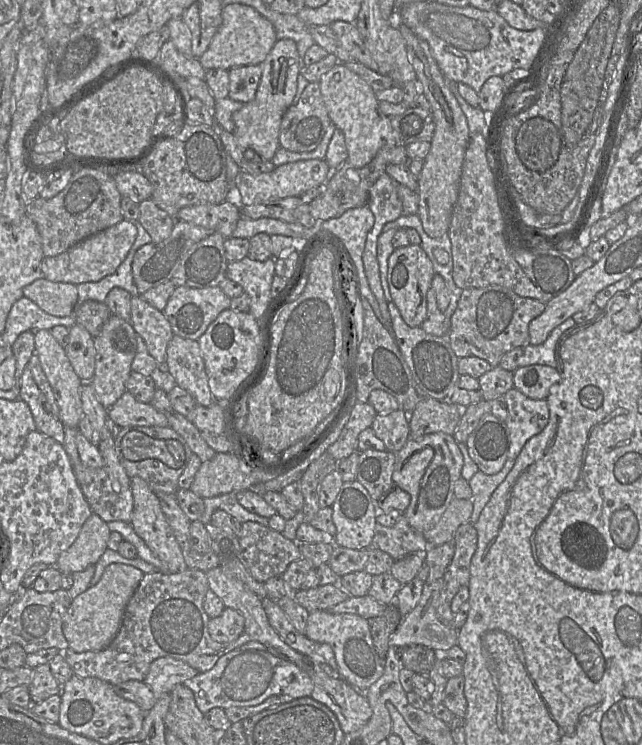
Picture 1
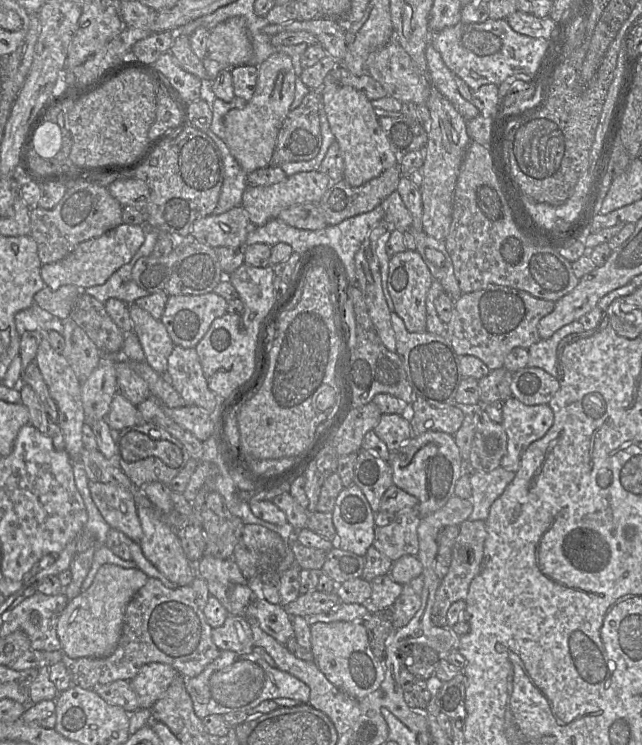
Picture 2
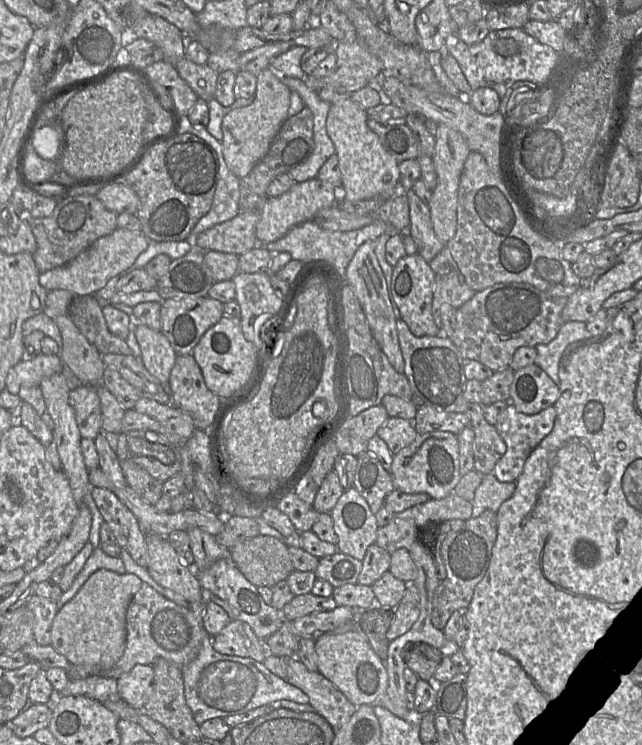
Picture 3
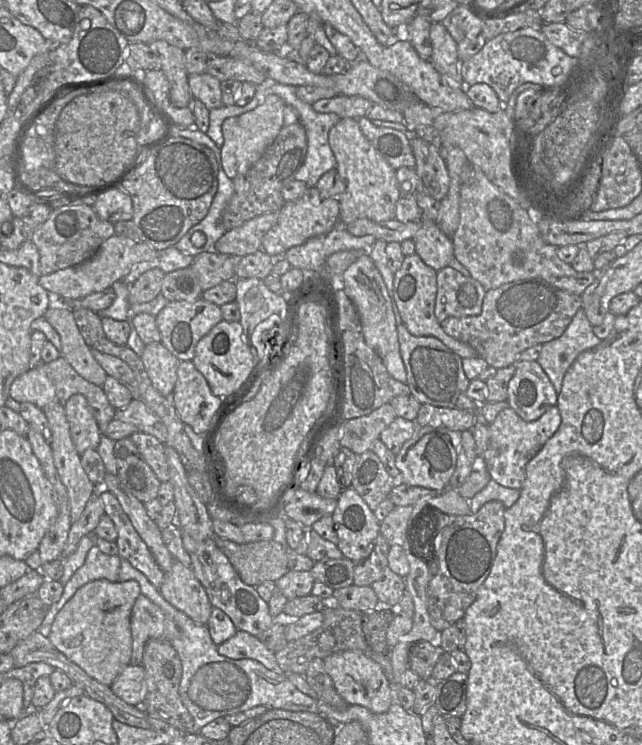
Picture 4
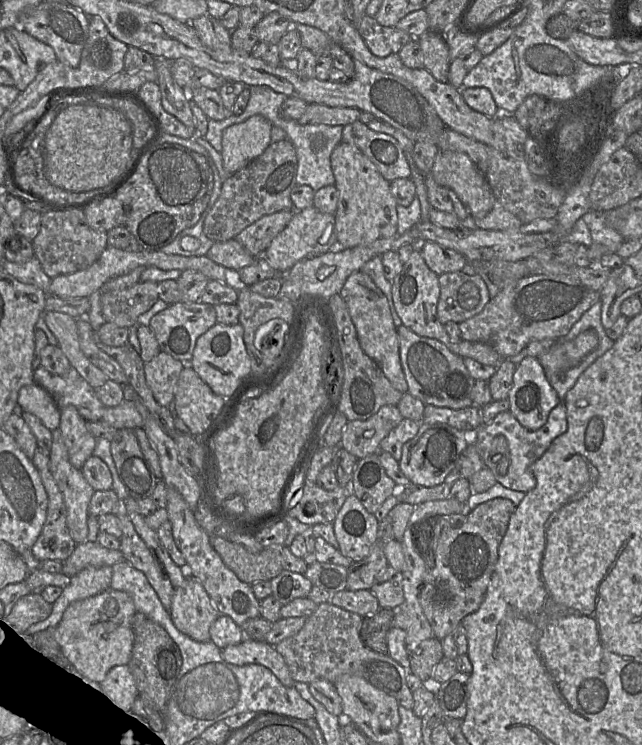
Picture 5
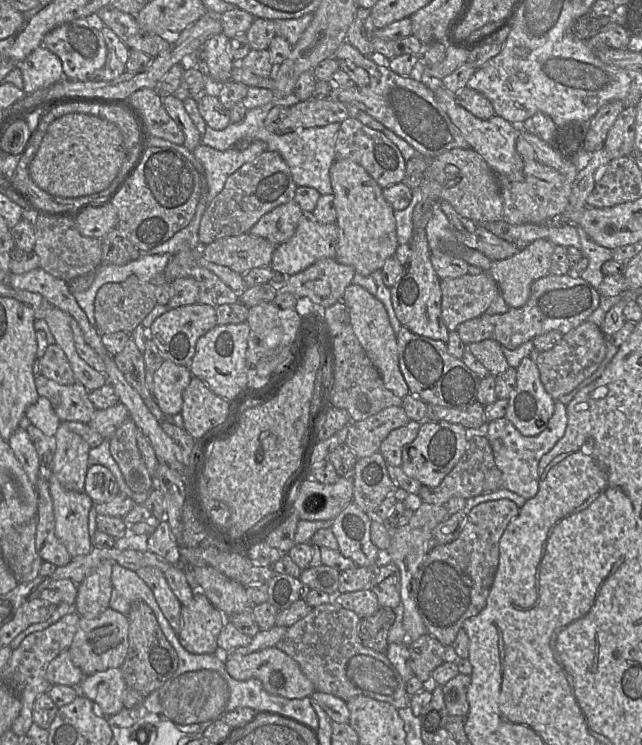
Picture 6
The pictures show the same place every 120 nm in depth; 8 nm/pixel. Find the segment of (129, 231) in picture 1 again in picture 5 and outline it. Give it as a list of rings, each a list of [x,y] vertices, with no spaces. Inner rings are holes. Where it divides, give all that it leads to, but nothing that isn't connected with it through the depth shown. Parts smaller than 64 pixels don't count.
[[[108,246],[99,259],[95,261],[90,267],[77,271],[72,274],[60,275],[52,278],[50,285],[50,294],[60,298],[82,298],[89,297],[92,293],[97,291],[110,279],[118,276],[126,275],[137,267],[154,266],[161,270],[194,270],[205,275],[209,280],[217,280],[236,288],[236,280],[233,278],[231,271],[225,267],[215,263],[207,255],[205,256],[180,256],[168,255],[161,251],[147,251],[140,250],[136,252],[129,252],[121,250],[112,246]]]

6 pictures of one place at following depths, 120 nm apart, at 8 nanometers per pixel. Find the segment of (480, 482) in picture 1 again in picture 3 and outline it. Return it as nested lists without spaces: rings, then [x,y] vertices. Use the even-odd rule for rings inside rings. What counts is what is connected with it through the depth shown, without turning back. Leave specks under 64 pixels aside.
[[[494,474],[483,475],[472,500],[471,518],[479,517],[485,510],[497,512],[501,504],[513,495],[515,489],[516,481],[502,482]]]

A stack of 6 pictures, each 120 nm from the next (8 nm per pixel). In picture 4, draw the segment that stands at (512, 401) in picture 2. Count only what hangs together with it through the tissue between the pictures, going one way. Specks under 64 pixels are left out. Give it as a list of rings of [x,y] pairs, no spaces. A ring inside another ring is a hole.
[[[556,405],[534,421],[523,420],[511,407],[500,411],[489,424],[489,444],[483,453],[483,460],[491,478],[504,487],[521,489],[525,481],[527,463],[555,434],[560,424],[561,414]]]

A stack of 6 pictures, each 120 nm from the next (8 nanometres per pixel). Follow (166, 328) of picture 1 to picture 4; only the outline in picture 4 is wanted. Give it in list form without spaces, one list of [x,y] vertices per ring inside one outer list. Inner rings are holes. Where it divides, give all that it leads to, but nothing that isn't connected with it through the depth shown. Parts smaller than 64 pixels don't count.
[[[161,342],[145,345],[140,358],[153,387],[161,395],[170,398],[177,381],[180,360]]]

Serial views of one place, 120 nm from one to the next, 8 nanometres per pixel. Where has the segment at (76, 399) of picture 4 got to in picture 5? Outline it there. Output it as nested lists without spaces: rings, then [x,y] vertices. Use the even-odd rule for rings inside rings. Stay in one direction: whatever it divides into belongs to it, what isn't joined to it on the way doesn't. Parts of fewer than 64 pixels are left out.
[[[72,405],[61,409],[59,428],[68,450],[70,463],[81,470],[85,461],[93,456],[97,439],[89,433],[86,420]]]

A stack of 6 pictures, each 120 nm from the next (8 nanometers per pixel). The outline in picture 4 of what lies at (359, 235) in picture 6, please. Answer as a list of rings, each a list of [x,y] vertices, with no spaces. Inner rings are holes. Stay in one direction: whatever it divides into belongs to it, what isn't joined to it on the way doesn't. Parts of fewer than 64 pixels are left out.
[[[340,118],[330,129],[328,140],[336,159],[336,170],[344,185],[344,190],[338,197],[340,222],[347,225],[357,219],[376,222],[395,219],[396,203],[400,198],[396,171],[364,136],[358,119]]]

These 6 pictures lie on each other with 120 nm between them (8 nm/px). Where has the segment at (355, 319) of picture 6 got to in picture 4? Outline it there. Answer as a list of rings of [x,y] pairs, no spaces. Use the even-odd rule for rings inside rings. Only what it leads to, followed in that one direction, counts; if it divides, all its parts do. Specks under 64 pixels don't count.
[[[364,252],[351,264],[336,282],[355,306],[362,325],[365,342],[380,356],[389,374],[397,381],[407,383],[407,374],[400,354],[397,324],[390,302],[389,292],[382,275],[370,258]]]

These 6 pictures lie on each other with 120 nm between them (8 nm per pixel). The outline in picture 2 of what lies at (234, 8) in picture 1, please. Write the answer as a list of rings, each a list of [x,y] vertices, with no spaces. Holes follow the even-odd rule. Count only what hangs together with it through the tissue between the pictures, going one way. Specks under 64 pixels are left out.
[[[229,18],[210,30],[207,57],[225,66],[253,64],[253,46],[245,18]]]

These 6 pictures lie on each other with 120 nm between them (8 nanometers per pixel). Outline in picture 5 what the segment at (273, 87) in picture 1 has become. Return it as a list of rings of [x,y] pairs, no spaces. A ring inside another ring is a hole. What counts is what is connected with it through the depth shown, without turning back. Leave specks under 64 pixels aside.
[[[261,115],[227,127],[222,134],[223,167],[229,174],[246,167],[271,144],[273,125]]]

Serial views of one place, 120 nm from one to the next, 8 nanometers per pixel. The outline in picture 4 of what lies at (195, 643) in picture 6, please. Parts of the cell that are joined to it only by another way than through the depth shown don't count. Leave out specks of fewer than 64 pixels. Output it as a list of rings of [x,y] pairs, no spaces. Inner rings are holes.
[[[174,560],[171,570],[164,574],[159,592],[166,601],[193,621],[207,624],[213,606],[191,567]]]

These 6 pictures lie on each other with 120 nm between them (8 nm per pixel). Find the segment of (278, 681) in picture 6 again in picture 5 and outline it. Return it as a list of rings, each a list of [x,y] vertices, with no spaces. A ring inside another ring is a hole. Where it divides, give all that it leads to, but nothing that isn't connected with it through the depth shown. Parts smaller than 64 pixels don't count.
[[[245,638],[238,644],[221,649],[221,654],[226,662],[233,665],[258,664],[265,666],[283,685],[287,687],[295,686],[296,682],[291,677],[283,656],[277,652],[274,646],[265,641]]]

